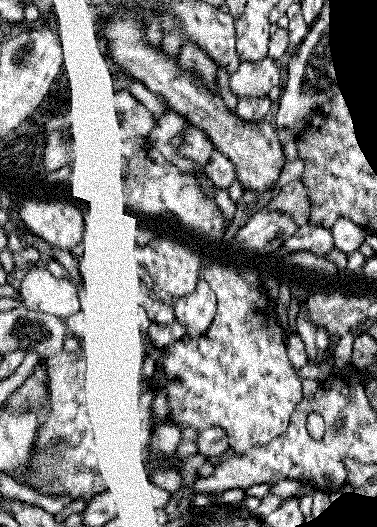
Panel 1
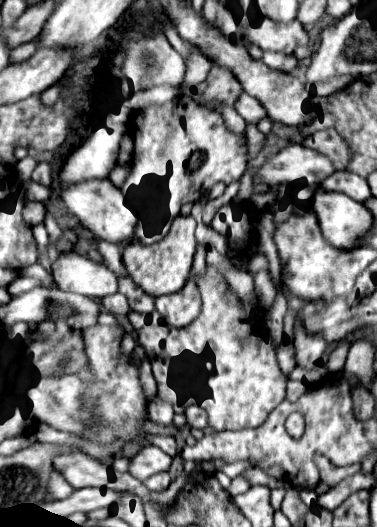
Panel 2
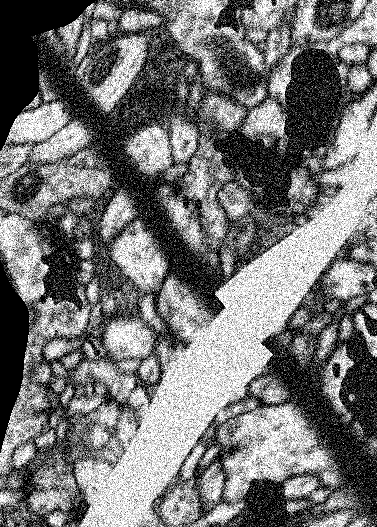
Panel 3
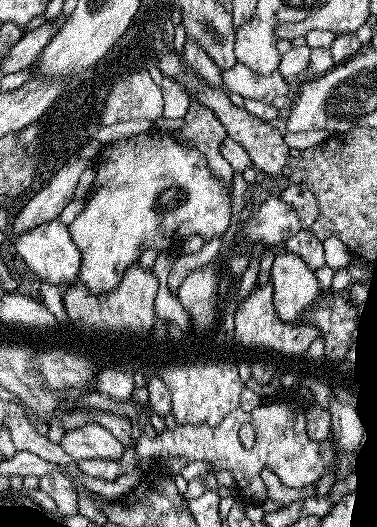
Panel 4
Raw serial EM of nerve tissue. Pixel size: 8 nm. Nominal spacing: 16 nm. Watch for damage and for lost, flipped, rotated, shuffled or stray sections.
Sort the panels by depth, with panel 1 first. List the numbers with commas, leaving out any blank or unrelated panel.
1, 2, 4, 3

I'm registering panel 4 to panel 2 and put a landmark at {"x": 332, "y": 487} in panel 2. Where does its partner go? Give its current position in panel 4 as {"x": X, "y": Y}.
{"x": 280, "y": 507}

